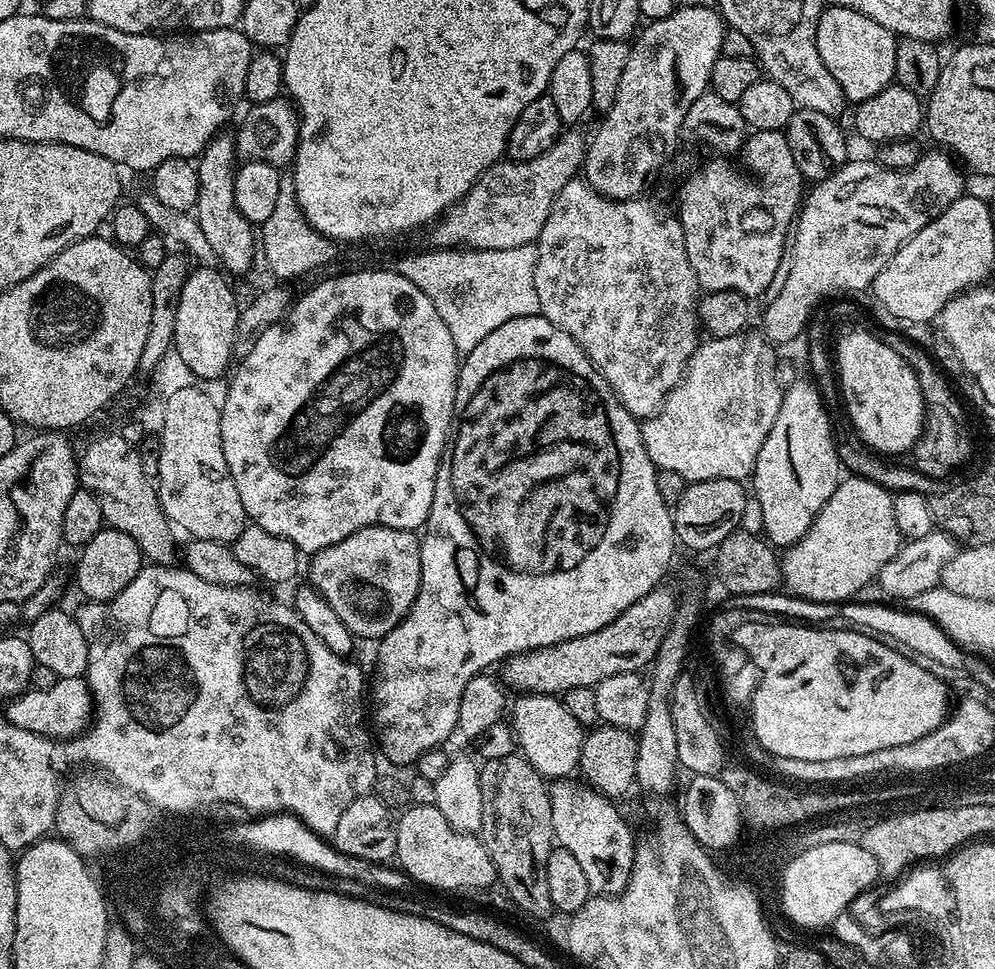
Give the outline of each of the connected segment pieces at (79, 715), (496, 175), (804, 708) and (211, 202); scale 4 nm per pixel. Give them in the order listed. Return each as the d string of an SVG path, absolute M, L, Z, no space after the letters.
M84 676L58 678L46 690L33 687L25 690L13 700L7 701L6 719L22 730L30 730L39 736L50 736L53 740L70 740L80 735L91 725L94 715L92 692Z
M568 130L554 143L550 156L544 152L529 160L492 164L481 174L480 181L431 229L435 247L492 251L535 245L542 226L546 226L546 218L550 218L550 206L554 206L558 190L566 182L577 179L574 166L578 166L578 160L584 160L585 151L586 140L578 140L576 130Z
M822 626L816 632L803 632L797 628L744 628L738 634L740 644L752 648L754 654L758 654L760 664L764 668L764 684L760 684L760 696L756 696L756 716L750 721L751 735L769 754L782 758L798 758L802 762L830 762L834 758L850 758L851 756L865 756L874 754L874 750L886 750L890 746L906 746L906 742L914 742L930 730L934 730L950 711L948 696L950 688L947 683L939 680L916 664L911 655L904 655L898 650L884 646L876 641L867 631L849 630L844 626Z
M217 134L204 147L196 160L198 170L198 202L194 209L196 221L202 226L202 234L206 234L206 242L210 242L210 250L214 250L217 261L222 265L223 271L240 276L243 272L248 272L252 268L252 259L258 256L258 232L252 223L246 218L242 218L242 210L238 210L238 202L234 202L234 178L238 167L238 153L236 151L236 141L231 135Z

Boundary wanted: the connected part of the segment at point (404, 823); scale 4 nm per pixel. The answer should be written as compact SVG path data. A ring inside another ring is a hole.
M435 804L403 809L395 821L395 863L417 885L441 888L444 892L460 892L463 888L488 888L497 883L496 867L484 849L483 840L467 832L454 830Z

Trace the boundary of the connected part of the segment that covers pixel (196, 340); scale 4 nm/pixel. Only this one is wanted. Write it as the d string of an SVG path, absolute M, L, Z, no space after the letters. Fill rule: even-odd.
M200 266L189 271L178 298L178 318L174 318L175 355L180 355L181 362L204 380L216 380L224 371L229 371L228 363L234 360L236 327L241 310L231 286L224 281L225 275L216 274L216 270L212 266Z

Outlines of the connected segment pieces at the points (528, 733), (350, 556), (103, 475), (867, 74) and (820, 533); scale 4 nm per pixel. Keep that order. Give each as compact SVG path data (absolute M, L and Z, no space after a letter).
M537 692L520 694L510 704L510 723L512 733L516 735L516 746L519 755L538 770L545 778L568 778L580 767L582 742L586 735L585 725L578 722L566 710L563 699L554 696L543 696Z
M375 524L315 553L310 584L361 640L379 641L412 609L420 589L420 536L406 528Z
M123 434L96 436L78 448L76 475L79 487L85 488L90 494L94 494L94 498L104 515L105 525L114 530L122 530L122 534L130 534L130 538L134 538L134 542L138 542L141 557L145 561L156 566L168 566L175 561L172 560L175 556L177 559L178 544L176 548L176 540L172 537L174 525L162 510L160 494L153 477L147 476L142 471L142 458L140 457L140 448L137 445L128 442Z
M825 7L821 11L816 31L818 54L826 70L830 70L834 82L838 82L838 86L844 91L845 101L853 105L874 98L895 81L897 39L893 32L886 30L886 26L878 26L874 18L866 18L866 14L858 14L858 10L853 8Z
M849 475L841 479L834 494L822 506L822 510L814 518L810 530L797 544L783 553L780 560L782 584L793 597L801 596L812 604L840 604L853 599L855 592L860 592L868 583L875 581L880 575L882 566L890 562L900 552L902 537L898 530L898 522L894 522L893 493L881 484L870 482L861 476Z

